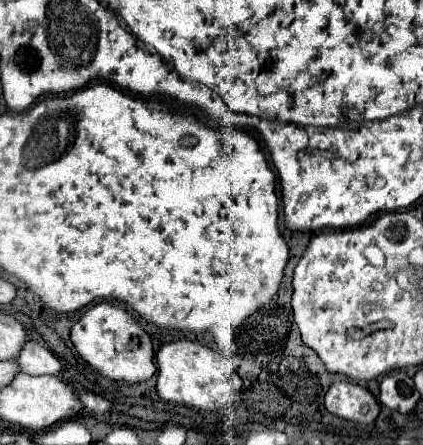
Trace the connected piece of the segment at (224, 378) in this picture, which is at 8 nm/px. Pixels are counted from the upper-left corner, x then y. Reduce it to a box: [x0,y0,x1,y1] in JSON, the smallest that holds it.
[156,341,242,411]

